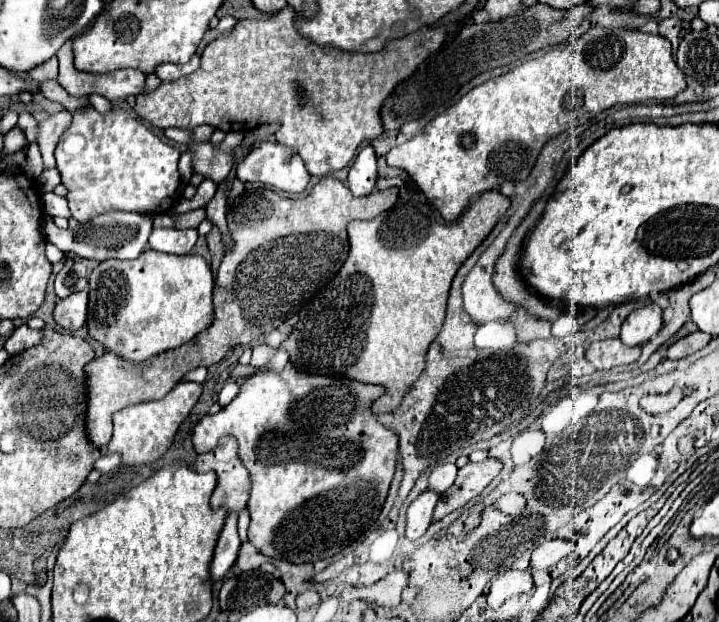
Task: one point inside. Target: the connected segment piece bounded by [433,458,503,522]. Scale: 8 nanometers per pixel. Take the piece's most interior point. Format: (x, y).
(471, 480)

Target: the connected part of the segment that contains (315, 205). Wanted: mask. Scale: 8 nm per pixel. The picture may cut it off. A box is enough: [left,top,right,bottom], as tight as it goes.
[85,176,397,448]

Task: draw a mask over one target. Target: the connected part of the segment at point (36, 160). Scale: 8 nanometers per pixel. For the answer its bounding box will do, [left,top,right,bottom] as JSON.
[25,144,43,180]

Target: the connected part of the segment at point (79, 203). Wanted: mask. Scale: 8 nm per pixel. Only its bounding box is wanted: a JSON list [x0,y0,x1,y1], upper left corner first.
[55,108,179,222]

